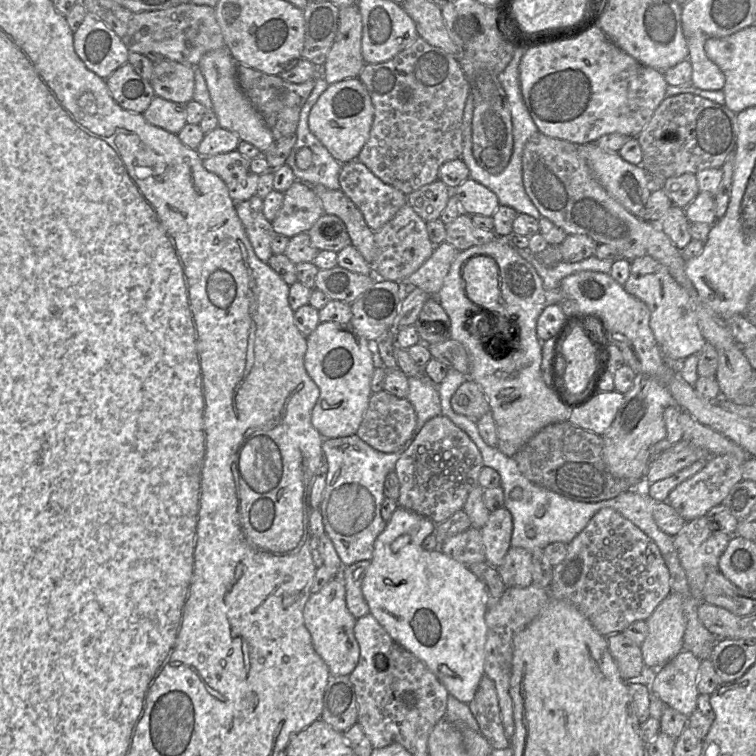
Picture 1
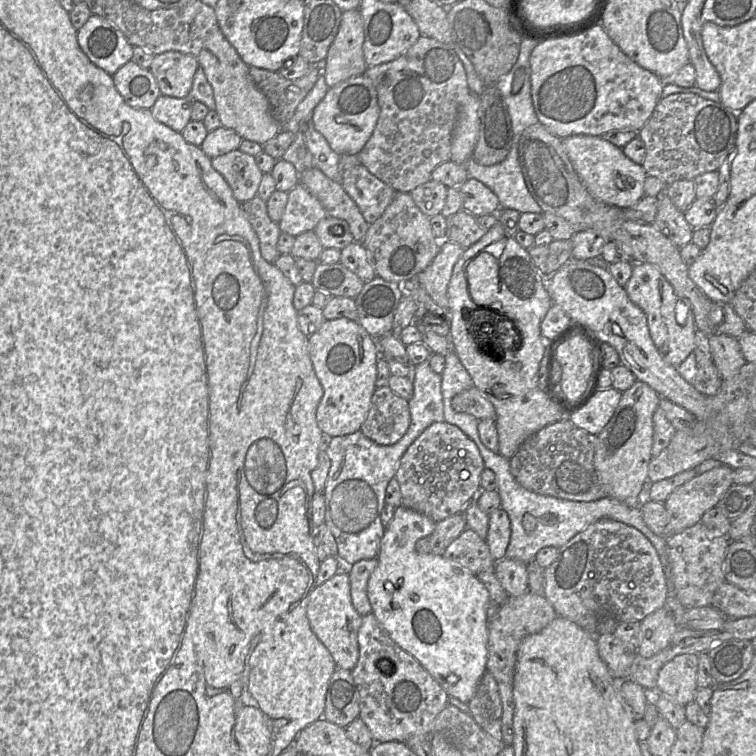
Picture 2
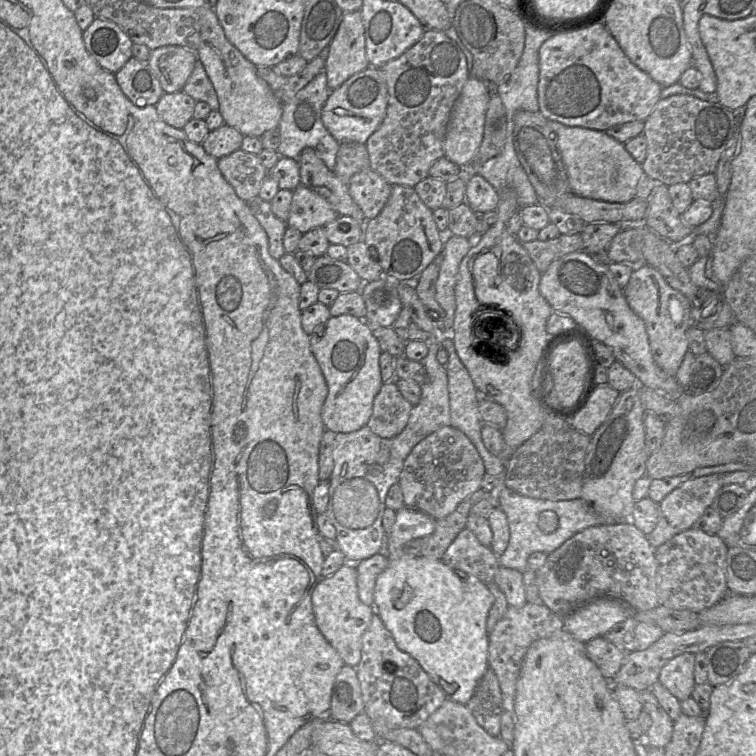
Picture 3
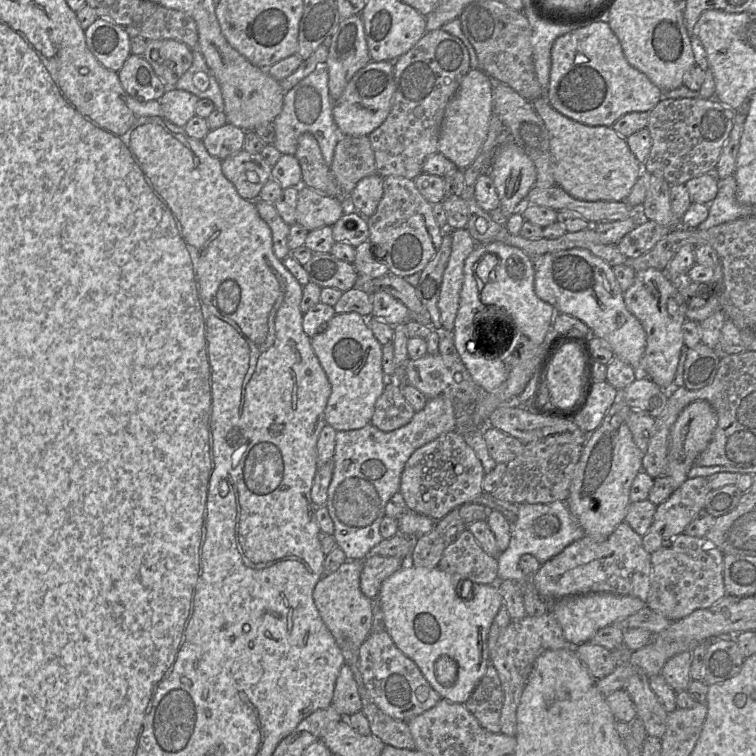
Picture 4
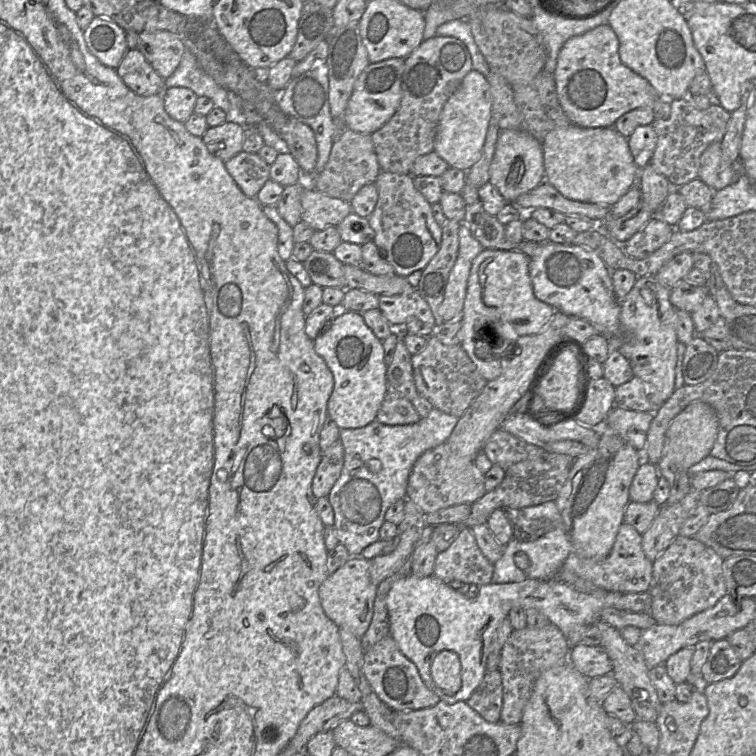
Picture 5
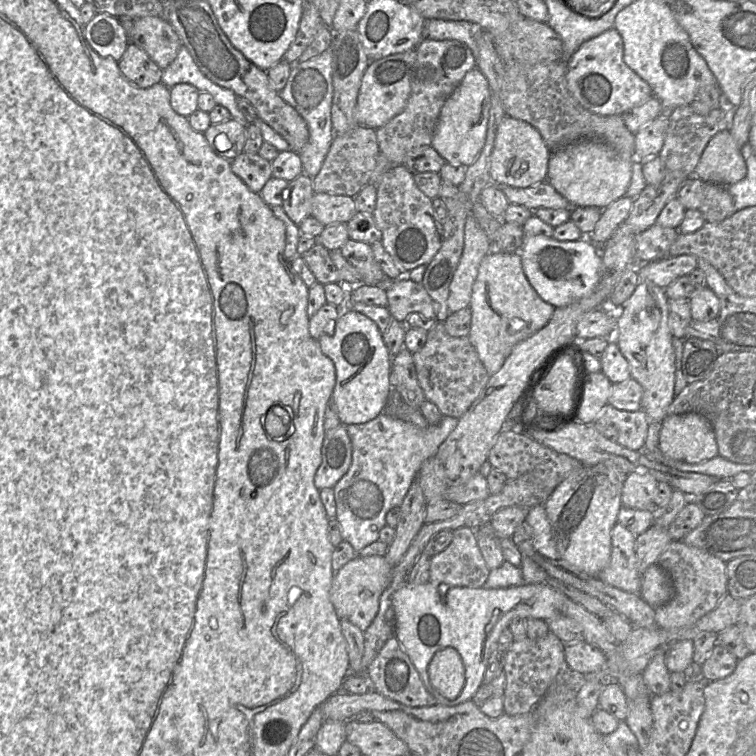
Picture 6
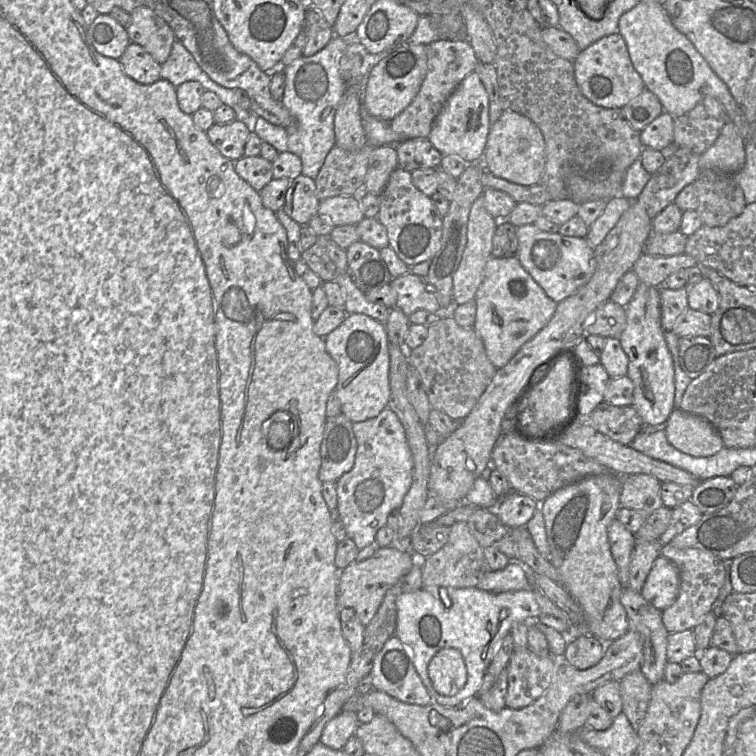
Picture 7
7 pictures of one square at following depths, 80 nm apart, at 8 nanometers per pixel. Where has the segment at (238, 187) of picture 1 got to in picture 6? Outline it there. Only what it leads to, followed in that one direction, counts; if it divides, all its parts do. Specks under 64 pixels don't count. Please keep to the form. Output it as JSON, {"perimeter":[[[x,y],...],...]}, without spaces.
{"perimeter":[[[242,152],[231,160],[231,169],[248,188],[256,193],[259,193],[272,177],[271,162],[257,152]]]}

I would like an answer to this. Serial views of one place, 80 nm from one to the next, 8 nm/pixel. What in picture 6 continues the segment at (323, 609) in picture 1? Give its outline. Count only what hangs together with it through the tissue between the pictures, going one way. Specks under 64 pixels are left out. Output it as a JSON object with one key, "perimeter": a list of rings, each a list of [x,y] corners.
{"perimeter":[[[356,555],[338,570],[333,576],[330,599],[340,619],[352,622],[364,632],[378,613],[380,597],[391,580],[392,571],[393,566],[385,556],[378,555]]]}

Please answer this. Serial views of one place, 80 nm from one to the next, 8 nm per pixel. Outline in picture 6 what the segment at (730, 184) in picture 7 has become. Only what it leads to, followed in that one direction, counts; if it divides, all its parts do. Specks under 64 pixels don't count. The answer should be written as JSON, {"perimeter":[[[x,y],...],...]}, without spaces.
{"perimeter":[[[707,182],[703,183],[703,200],[698,210],[705,222],[711,223],[719,223],[736,212],[727,186]]]}

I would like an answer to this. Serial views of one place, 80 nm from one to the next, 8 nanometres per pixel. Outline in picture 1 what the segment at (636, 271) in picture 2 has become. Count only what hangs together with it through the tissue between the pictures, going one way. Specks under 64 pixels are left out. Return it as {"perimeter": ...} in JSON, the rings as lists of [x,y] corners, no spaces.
{"perimeter":[[[650,256],[630,261],[630,274],[624,290],[645,303],[650,311],[649,325],[663,356],[673,364],[679,364],[697,353],[706,344],[696,320],[687,291],[670,275],[667,268]]]}

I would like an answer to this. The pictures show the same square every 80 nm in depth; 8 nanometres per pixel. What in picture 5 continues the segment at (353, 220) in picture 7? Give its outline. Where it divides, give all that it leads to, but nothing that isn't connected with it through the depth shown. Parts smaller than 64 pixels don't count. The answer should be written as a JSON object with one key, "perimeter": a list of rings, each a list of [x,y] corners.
{"perimeter":[[[306,187],[301,199],[301,220],[315,231],[337,227],[352,213],[349,202],[325,195],[312,187]]]}

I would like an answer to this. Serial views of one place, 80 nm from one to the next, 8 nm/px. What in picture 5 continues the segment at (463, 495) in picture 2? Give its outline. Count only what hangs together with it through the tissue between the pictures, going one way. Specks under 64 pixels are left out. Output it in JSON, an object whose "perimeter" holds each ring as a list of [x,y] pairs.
{"perimeter":[[[445,442],[417,459],[408,479],[406,498],[428,514],[458,504],[472,504],[485,494],[485,474],[473,460],[458,456]]]}

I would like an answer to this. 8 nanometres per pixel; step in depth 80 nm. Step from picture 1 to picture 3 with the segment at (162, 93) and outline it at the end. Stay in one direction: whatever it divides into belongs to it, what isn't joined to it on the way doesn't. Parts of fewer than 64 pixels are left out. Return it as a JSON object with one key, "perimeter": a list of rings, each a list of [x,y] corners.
{"perimeter":[[[166,45],[151,50],[148,64],[166,93],[183,89],[196,61],[196,52],[187,48]]]}

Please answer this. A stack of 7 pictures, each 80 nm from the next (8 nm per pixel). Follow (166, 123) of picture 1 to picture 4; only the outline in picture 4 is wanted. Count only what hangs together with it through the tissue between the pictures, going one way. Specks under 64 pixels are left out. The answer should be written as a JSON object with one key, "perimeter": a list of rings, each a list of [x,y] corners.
{"perimeter":[[[168,87],[159,99],[164,116],[177,126],[185,126],[196,115],[195,110],[200,98],[195,94]]]}

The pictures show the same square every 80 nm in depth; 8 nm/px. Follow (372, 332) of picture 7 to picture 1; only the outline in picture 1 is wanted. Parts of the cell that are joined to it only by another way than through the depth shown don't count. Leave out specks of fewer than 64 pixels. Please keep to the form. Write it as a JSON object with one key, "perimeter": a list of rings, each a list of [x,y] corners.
{"perimeter":[[[320,322],[306,337],[304,365],[320,390],[311,422],[324,439],[356,434],[372,394],[371,379],[378,362],[373,344],[358,335],[350,324]]]}

